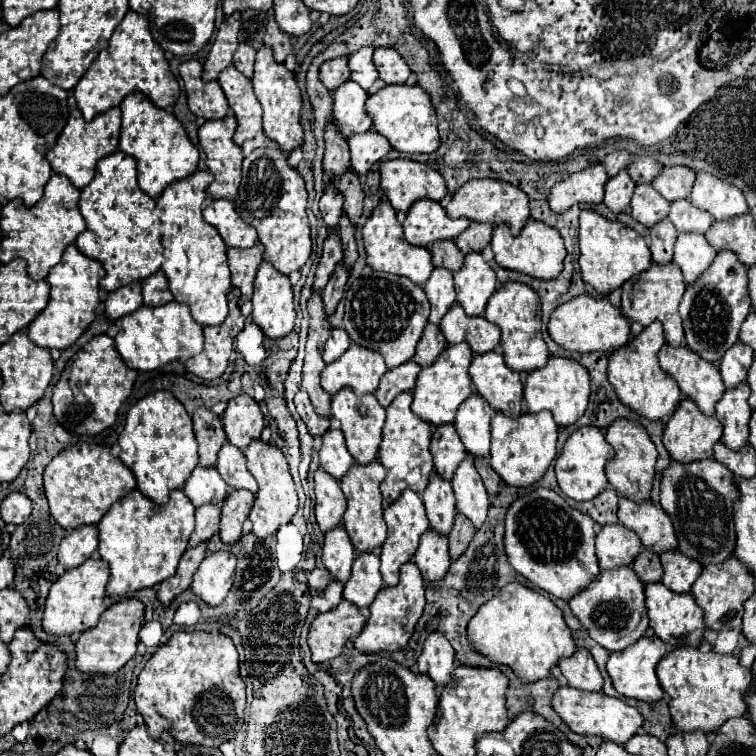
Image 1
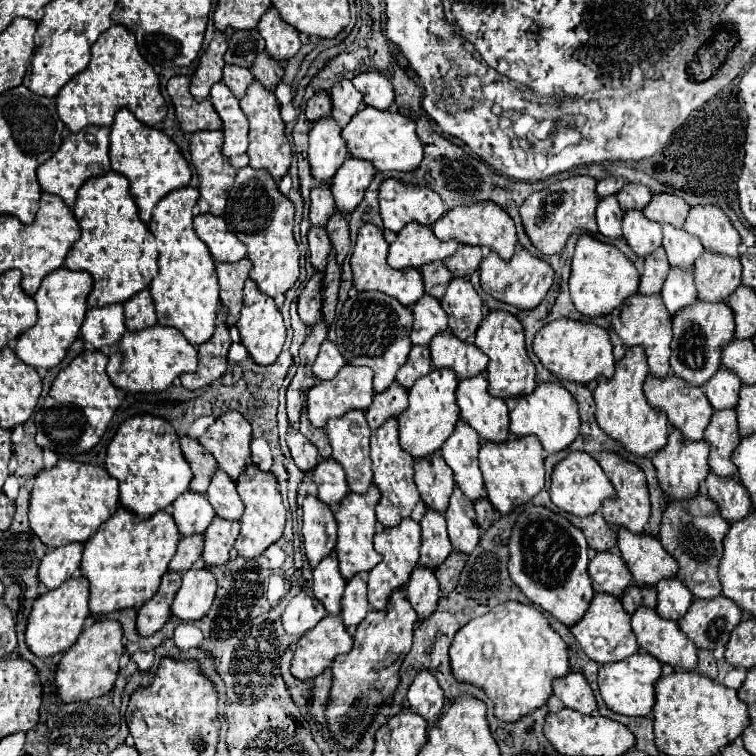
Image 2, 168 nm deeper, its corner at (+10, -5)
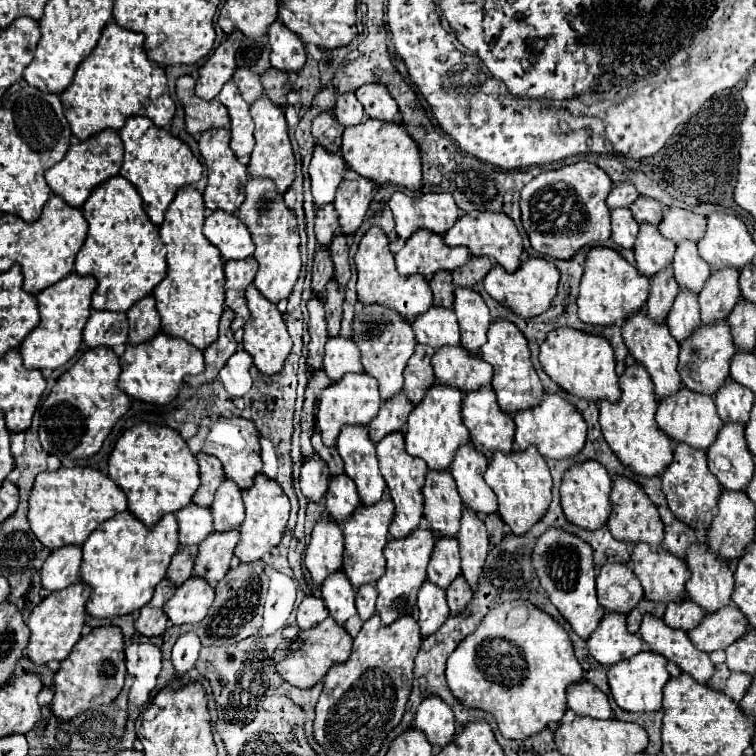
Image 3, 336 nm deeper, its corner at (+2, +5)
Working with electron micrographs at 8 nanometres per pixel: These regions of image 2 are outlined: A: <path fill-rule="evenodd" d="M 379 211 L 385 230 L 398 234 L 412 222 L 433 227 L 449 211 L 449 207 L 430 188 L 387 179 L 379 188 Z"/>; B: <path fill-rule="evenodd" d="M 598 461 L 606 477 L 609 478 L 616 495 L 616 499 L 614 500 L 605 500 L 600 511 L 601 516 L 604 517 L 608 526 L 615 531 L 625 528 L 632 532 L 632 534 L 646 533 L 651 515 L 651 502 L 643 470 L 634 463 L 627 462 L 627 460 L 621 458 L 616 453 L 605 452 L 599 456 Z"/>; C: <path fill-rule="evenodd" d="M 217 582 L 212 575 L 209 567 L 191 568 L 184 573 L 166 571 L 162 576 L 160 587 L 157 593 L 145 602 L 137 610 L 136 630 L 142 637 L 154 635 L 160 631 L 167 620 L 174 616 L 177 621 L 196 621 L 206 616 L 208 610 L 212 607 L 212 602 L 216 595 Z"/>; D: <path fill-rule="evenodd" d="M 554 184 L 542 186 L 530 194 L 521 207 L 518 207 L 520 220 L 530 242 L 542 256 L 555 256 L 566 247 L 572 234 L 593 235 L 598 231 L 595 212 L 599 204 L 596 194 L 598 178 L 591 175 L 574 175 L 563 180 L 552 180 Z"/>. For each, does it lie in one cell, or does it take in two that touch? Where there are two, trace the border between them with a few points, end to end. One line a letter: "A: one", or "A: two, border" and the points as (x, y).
A: one
B: one
C: two, border (182, 573), (179, 587), (169, 605), (171, 615)
D: one

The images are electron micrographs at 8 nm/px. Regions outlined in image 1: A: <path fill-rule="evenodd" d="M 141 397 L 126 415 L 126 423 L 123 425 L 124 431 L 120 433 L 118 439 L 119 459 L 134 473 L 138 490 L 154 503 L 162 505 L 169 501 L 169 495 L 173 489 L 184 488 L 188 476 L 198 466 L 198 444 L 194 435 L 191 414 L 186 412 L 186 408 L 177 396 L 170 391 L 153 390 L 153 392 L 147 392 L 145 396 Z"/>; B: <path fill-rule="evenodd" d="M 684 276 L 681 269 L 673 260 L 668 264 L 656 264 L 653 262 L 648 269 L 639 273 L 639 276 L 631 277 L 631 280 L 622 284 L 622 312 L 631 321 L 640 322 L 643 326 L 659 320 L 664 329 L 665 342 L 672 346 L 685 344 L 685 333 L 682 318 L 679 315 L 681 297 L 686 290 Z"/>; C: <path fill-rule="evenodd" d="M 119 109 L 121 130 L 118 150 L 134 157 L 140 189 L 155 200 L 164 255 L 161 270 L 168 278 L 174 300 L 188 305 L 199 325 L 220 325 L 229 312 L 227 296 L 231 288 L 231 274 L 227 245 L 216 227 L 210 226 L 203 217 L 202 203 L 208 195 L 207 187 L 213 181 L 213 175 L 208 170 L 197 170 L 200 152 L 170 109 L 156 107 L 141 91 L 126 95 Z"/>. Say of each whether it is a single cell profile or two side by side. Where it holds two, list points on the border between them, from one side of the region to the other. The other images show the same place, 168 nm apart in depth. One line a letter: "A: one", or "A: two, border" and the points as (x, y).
A: one
B: one
C: two, border (196, 170), (182, 178), (173, 180), (161, 191), (156, 199)

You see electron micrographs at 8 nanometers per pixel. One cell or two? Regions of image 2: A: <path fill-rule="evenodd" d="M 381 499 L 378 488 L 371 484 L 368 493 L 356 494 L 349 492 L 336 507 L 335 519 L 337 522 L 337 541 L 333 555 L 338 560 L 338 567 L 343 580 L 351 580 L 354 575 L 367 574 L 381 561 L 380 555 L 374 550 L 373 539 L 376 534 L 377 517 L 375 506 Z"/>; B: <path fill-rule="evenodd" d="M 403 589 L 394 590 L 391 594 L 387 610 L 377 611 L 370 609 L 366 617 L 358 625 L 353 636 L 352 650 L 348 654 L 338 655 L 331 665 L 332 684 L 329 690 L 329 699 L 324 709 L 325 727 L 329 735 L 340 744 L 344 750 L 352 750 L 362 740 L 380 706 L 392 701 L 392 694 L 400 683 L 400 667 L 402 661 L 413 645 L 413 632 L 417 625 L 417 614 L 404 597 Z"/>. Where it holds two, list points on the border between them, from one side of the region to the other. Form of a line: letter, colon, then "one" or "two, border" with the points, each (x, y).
A: one
B: one

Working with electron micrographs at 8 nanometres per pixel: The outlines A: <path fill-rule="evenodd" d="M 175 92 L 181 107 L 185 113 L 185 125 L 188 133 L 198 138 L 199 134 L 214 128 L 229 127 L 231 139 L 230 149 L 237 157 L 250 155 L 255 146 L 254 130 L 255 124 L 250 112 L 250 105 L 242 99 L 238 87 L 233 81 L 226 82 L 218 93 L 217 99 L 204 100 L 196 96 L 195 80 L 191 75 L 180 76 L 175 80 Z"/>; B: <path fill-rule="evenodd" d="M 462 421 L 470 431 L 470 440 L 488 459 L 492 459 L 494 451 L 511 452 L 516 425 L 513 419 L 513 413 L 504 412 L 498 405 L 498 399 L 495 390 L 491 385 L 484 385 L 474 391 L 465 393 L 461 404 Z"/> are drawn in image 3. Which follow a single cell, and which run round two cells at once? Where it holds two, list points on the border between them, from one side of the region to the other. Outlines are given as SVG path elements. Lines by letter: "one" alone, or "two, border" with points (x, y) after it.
A: two, border (217, 98), (228, 112), (229, 126)
B: one

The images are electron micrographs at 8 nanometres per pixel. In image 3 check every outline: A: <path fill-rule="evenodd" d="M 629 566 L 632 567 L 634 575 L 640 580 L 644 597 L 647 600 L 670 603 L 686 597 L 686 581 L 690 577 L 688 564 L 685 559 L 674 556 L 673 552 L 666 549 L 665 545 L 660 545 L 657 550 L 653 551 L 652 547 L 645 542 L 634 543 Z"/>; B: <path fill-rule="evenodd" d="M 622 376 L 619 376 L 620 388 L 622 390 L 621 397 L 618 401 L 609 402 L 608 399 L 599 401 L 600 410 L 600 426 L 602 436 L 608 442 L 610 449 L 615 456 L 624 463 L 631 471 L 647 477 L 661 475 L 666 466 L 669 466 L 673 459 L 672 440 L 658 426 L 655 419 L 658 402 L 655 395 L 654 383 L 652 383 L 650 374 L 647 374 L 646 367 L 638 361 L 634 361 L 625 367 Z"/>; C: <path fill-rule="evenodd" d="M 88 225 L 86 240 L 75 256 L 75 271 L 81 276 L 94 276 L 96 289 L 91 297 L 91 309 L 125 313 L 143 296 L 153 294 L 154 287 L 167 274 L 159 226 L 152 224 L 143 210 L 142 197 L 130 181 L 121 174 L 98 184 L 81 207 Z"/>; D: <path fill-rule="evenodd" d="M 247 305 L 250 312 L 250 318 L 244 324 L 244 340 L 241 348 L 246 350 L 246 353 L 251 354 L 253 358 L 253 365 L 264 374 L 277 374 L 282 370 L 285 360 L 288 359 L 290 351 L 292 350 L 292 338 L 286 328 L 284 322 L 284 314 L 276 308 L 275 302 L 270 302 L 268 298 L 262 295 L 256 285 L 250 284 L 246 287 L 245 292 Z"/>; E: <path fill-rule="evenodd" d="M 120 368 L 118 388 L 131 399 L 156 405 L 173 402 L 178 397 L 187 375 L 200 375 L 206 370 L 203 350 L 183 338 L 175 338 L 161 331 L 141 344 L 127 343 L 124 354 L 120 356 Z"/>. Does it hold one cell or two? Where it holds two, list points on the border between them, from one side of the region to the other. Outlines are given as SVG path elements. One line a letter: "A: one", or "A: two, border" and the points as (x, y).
A: one
B: one
C: one
D: one
E: one

